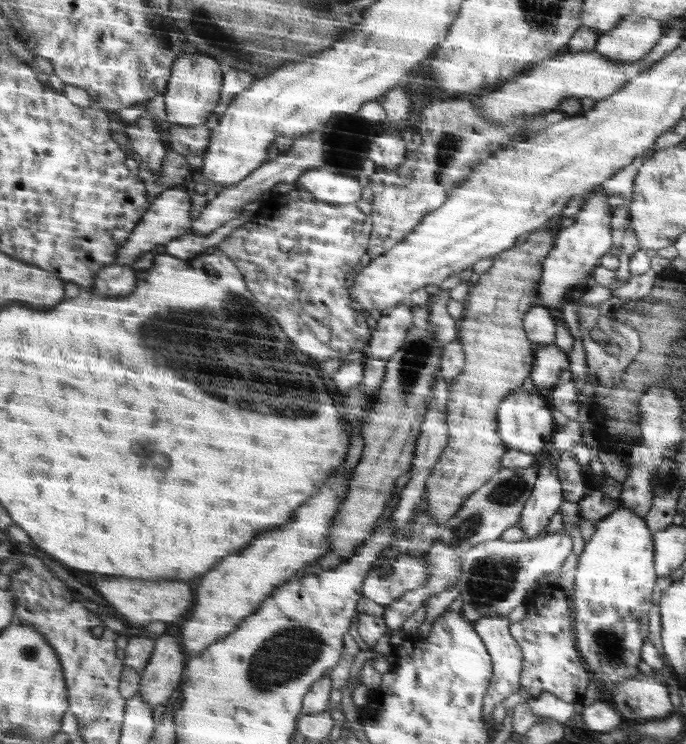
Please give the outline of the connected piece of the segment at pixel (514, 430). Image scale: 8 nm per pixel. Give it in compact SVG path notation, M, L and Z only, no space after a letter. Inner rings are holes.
M531 385L518 388L501 402L497 411L497 422L500 424L500 436L506 448L532 455L534 452L540 452L546 444L550 444L554 434L554 420L546 404L546 396L536 392Z

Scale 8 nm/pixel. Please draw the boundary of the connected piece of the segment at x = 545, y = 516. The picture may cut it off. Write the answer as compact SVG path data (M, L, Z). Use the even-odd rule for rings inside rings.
M550 454L548 455L549 457L542 461L542 466L537 473L536 486L529 500L526 501L525 508L521 512L521 520L518 522L524 538L539 536L565 501L560 476L556 466L549 465Z

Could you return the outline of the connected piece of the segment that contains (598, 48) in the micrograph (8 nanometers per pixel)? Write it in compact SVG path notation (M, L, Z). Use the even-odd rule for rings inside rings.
M640 16L625 17L616 28L600 33L594 51L612 63L634 63L645 57L664 36L660 20Z

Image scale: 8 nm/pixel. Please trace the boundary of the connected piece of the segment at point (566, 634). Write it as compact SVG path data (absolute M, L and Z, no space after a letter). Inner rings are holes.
M544 588L544 592L538 592L532 603L522 620L509 626L509 633L521 646L521 650L525 651L521 686L525 693L534 698L550 692L566 702L576 703L586 692L588 680L592 676L584 668L581 654L576 650L570 602L564 592Z

